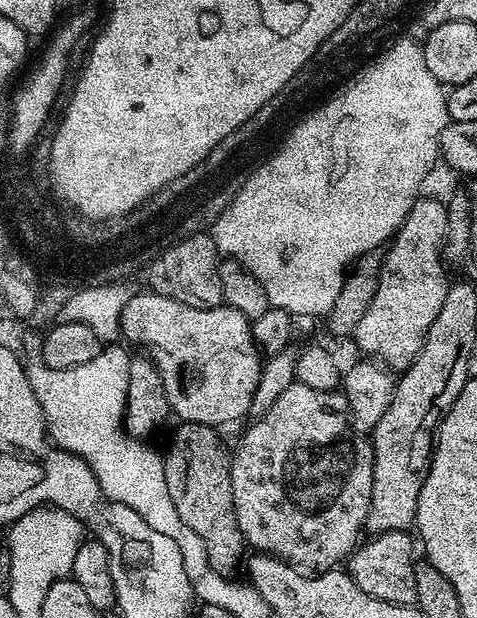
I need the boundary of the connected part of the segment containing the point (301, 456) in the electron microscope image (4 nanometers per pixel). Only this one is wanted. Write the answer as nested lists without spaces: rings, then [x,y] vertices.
[[[299,382],[290,386],[290,390],[279,395],[278,400],[261,416],[251,421],[253,424],[244,432],[236,452],[231,453],[230,486],[234,490],[234,514],[238,518],[238,526],[244,531],[245,541],[252,544],[257,553],[277,556],[285,560],[287,564],[299,566],[304,570],[332,570],[343,565],[351,557],[354,549],[361,543],[362,535],[368,523],[368,511],[370,510],[370,494],[374,486],[374,454],[372,453],[372,441],[363,435],[357,434],[348,419],[348,403],[343,391],[310,390],[310,386]]]

